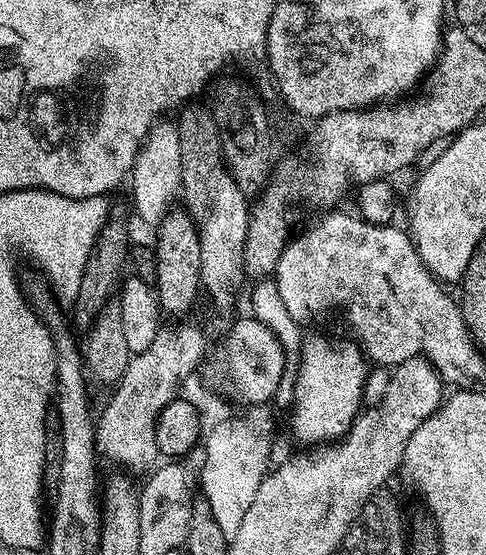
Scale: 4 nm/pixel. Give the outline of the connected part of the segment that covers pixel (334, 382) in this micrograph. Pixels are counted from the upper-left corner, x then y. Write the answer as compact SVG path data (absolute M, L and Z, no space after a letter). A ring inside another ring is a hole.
M312 335L309 339L307 336L298 348L300 368L296 371L296 384L292 387L292 431L300 443L327 445L343 439L362 410L364 383L368 377L370 363L361 351L360 344L348 339L327 339L324 335Z

